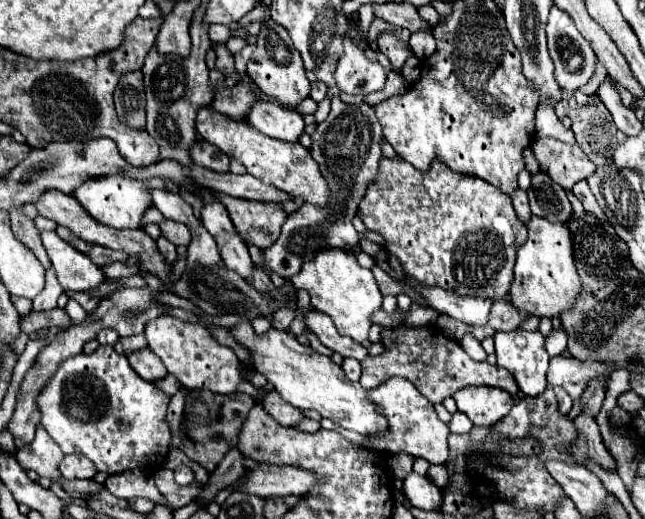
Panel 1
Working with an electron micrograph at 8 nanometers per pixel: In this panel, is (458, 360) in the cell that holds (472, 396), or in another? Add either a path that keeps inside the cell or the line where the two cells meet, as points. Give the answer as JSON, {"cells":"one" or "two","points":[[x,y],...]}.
{"cells":"two","points":[[452,397],[455,391],[468,386],[496,387],[504,389],[507,393],[511,393],[511,395],[516,395],[520,392]]}

